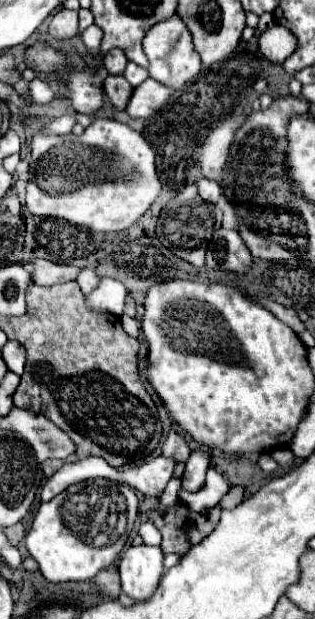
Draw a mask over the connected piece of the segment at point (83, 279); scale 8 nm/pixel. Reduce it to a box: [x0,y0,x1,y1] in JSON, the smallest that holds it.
[77,268,99,294]

